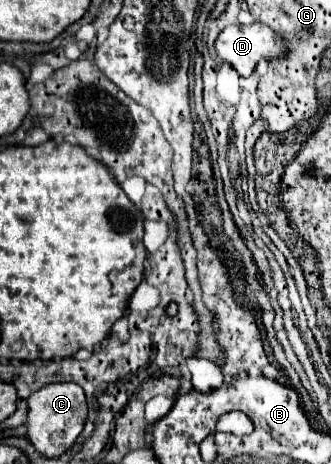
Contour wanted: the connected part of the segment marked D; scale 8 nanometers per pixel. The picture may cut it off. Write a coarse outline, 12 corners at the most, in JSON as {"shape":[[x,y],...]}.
{"shape":[[263,24],[227,26],[217,56],[247,78],[285,54]]}

